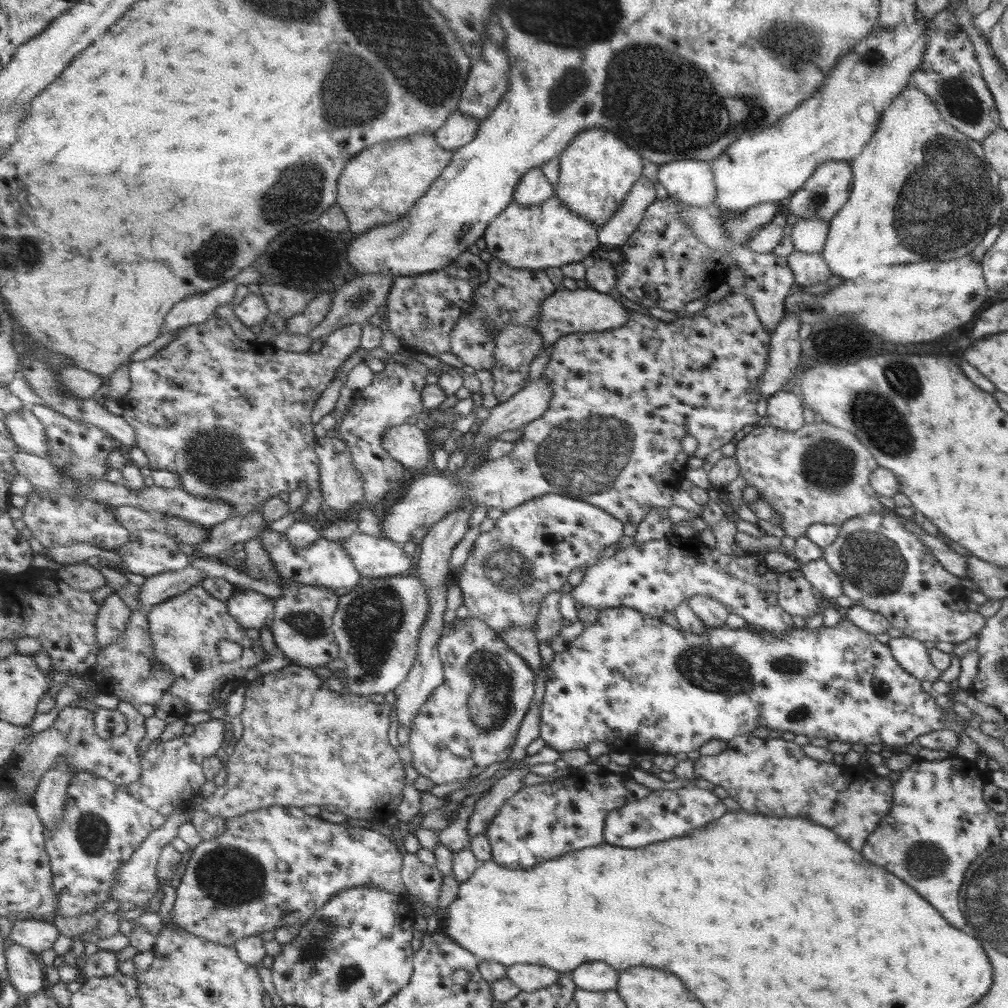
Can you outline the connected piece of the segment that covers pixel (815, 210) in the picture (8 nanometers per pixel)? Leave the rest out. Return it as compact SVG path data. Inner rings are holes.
M828 161L819 164L801 187L784 201L787 210L798 219L819 218L828 222L848 199L851 181L852 173L847 162Z

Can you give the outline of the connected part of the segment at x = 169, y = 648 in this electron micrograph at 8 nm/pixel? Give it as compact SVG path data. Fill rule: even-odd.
M201 585L193 586L188 592L157 604L148 612L147 618L151 638L154 639L154 658L157 659L157 664L169 666L171 674L175 676L175 684L171 685L155 706L167 712L169 717L183 717L189 712L213 714L217 708L225 708L236 687L246 682L245 674L249 668L274 655L265 650L260 639L247 637L246 627L231 616L227 601L213 598ZM221 640L241 644L243 657L236 662L222 662L218 654Z

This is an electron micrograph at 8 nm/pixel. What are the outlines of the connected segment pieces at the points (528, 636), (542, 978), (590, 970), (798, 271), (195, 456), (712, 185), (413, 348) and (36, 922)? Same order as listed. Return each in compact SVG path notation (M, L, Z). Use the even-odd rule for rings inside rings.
M513 626L511 630L503 632L500 636L514 652L526 660L536 675L546 670L547 665L543 662L543 656L539 652L540 642L536 636L536 631Z
M514 964L507 967L509 977L521 991L531 993L535 990L547 989L559 981L561 973L548 966L536 964Z
M603 961L586 962L573 970L573 978L578 988L594 992L618 989L619 973L615 967Z
M793 249L785 257L785 264L793 274L795 285L809 286L815 283L826 281L831 275L820 254L805 254Z
M218 316L211 317L211 319L207 319L201 324L191 324L180 328L177 331L177 337L164 345L152 357L130 363L129 376L131 381L133 381L133 386L131 386L127 396L117 398L124 410L123 418L127 419L127 422L135 428L135 434L138 435L139 440L138 447L144 451L148 458L147 466L152 470L170 470L173 473L177 473L181 477L181 488L193 493L193 495L199 495L199 497L207 499L223 499L223 501L231 503L236 509L235 515L256 512L256 510L261 508L257 504L267 500L270 496L278 495L279 492L292 494L294 490L300 490L299 482L304 481L309 492L300 509L305 513L304 519L308 519L309 516L315 516L321 510L323 503L325 504L322 492L322 474L319 470L320 460L316 453L318 435L315 432L314 424L315 405L323 397L323 393L330 388L331 383L335 380L337 370L362 346L362 327L361 324L343 325L343 327L332 332L325 339L324 344L303 353L283 350L269 342L259 344L259 342L241 340L237 334L233 333L229 322Z
M682 159L661 165L659 183L681 203L709 208L716 196L716 183L709 162Z
M467 251L462 258L455 259L451 266L439 272L423 272L423 274L399 276L395 278L395 283L391 287L387 305L387 317L389 330L392 331L398 342L411 353L426 353L429 356L437 356L443 352L451 353L451 332L455 324L474 312L475 289L479 288L483 282L489 280L489 265L479 256ZM464 266L473 266L479 274L471 276L464 271Z
M43 917L5 923L5 934L13 943L17 942L29 948L38 956L53 948L61 936L51 918Z

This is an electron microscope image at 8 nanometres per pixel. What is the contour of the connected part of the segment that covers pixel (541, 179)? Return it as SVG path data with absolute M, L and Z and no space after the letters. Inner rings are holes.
M542 168L530 169L514 192L514 200L525 206L541 205L556 196L555 185L543 173Z

